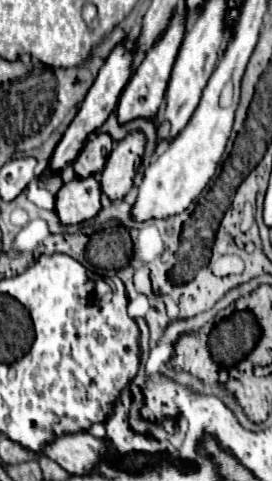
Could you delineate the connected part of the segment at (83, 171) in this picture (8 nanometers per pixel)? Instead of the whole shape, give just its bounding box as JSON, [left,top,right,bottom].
[74,134,114,178]

